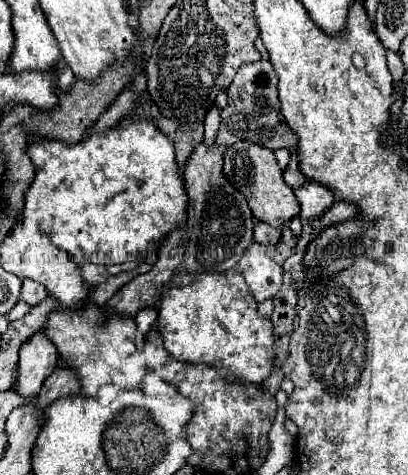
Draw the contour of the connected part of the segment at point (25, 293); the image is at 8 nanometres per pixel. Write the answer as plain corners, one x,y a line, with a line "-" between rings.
23,280
23,288
21,288
21,300
25,300
29,306
35,306
43,300
43,296
47,296
47,290
41,284
35,284
35,280

